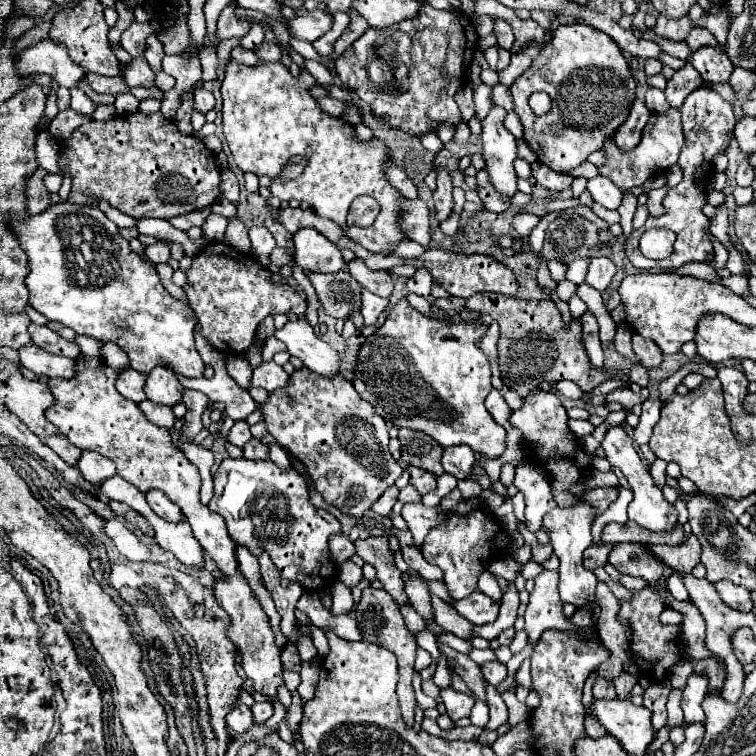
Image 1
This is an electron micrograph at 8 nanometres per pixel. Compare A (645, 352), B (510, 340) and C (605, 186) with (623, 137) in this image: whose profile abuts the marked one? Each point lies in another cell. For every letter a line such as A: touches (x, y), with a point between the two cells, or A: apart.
A: apart
B: apart
C: apart

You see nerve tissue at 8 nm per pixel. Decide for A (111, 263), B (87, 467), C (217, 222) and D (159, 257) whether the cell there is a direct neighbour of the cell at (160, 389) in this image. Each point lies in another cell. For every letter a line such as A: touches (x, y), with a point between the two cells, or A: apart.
A: touches (165, 366)
B: apart
C: apart
D: apart

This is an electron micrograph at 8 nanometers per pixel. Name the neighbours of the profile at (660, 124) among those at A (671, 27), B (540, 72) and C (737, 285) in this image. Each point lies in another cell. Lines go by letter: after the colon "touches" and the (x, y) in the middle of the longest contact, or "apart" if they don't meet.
A: apart
B: touches (604, 141)
C: apart

